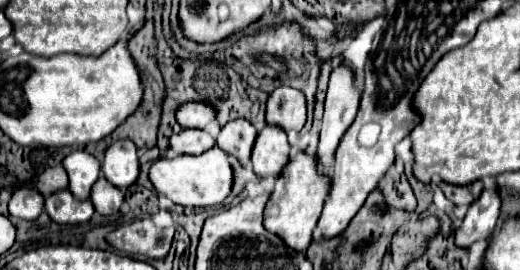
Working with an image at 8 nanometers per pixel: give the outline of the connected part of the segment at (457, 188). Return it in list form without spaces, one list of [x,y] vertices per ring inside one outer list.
[[[438,181],[438,187],[442,189],[442,193],[456,205],[470,205],[474,199],[478,199],[478,195],[484,189],[482,181],[472,181],[468,185],[448,185],[444,181]]]

